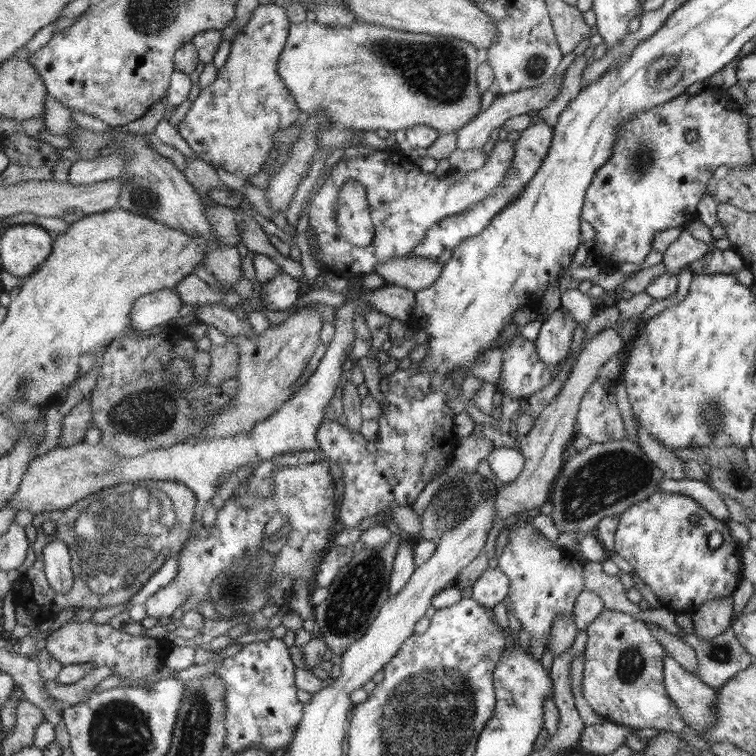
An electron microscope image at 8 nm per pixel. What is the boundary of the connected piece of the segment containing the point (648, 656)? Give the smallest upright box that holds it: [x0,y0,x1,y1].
[582,608,685,733]

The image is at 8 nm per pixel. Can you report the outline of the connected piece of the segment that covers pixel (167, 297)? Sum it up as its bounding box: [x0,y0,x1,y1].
[130,288,183,331]

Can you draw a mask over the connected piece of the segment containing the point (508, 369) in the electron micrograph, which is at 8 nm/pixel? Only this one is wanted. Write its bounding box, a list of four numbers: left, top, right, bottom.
[496,335,553,400]

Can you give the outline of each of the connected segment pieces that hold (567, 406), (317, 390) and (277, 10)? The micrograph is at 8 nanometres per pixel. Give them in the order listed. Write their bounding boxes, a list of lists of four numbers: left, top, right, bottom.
[[495,322,625,522],[113,285,416,540],[175,3,300,180]]

